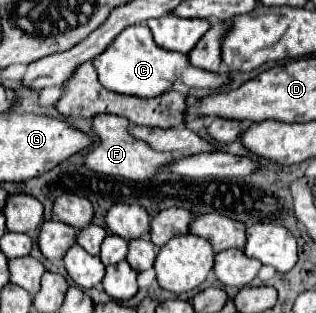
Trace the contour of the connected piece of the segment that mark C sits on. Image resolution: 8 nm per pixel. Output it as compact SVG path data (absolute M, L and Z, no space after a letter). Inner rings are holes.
M134 25L124 29L124 33L116 37L110 49L106 49L100 57L94 57L92 63L98 71L100 83L108 91L134 95L140 99L150 99L150 97L168 93L174 81L182 81L186 87L198 87L198 89L220 89L222 85L230 83L228 73L210 73L210 71L192 67L188 61L188 55L158 47L148 25Z

